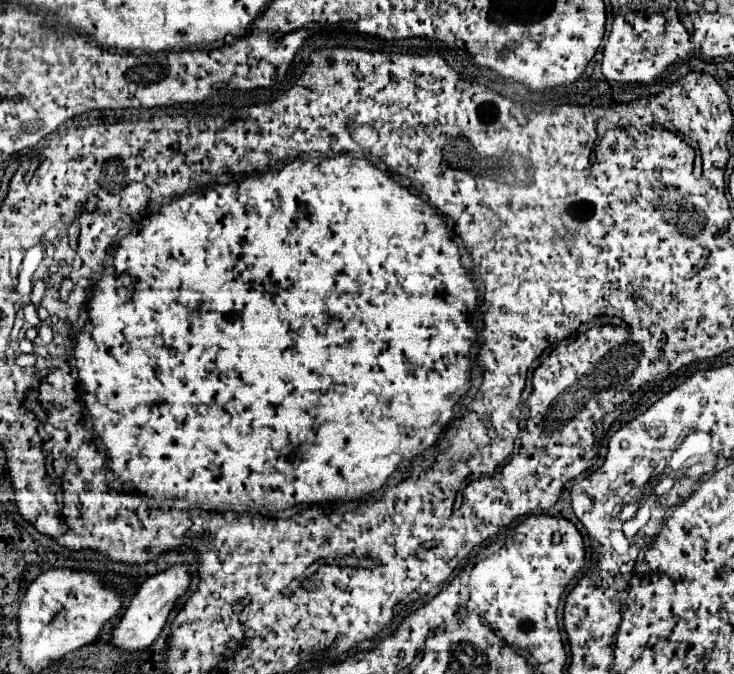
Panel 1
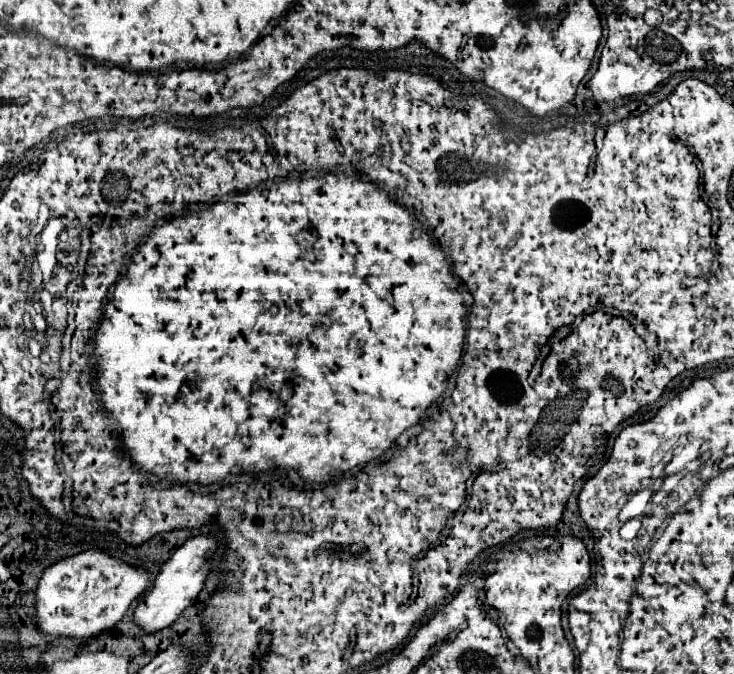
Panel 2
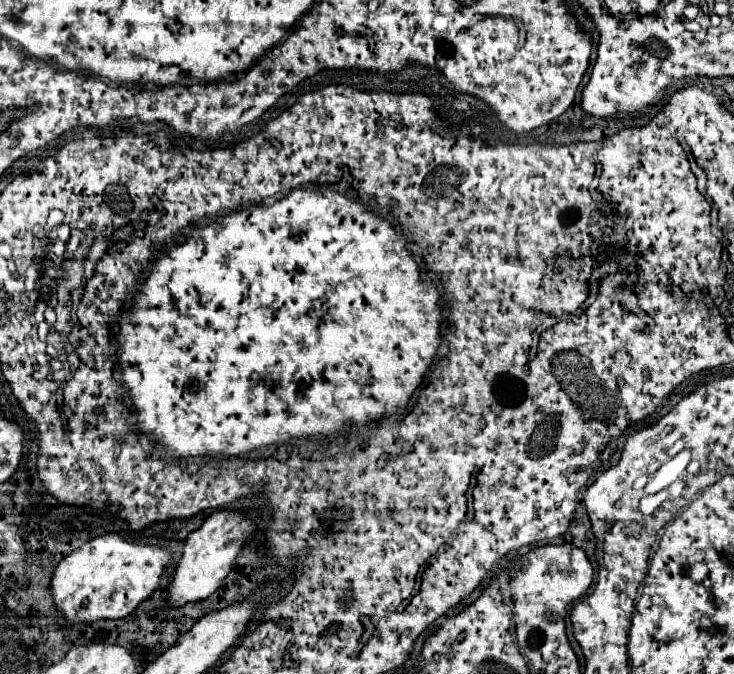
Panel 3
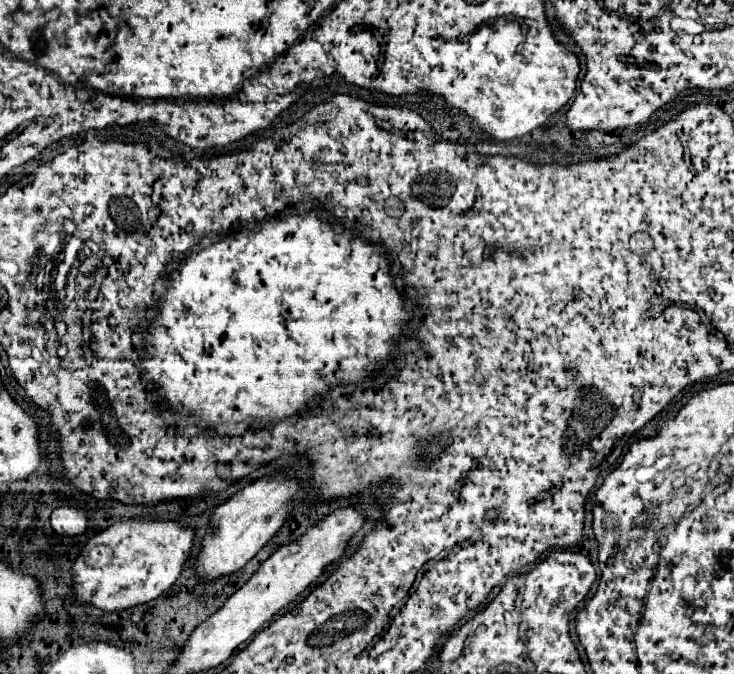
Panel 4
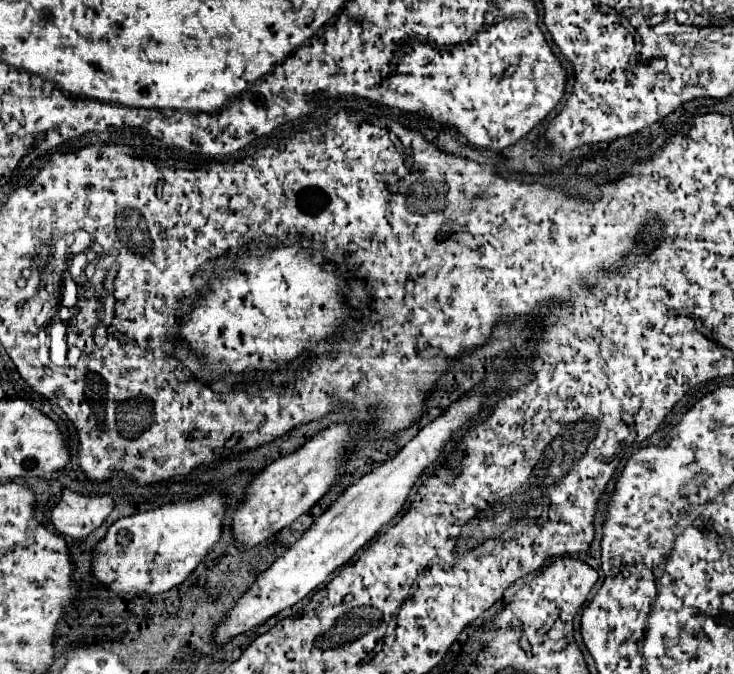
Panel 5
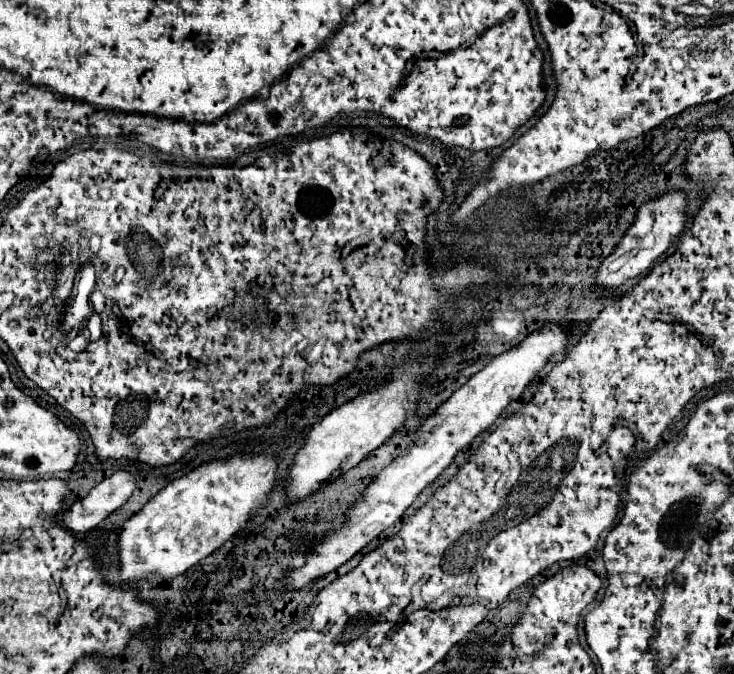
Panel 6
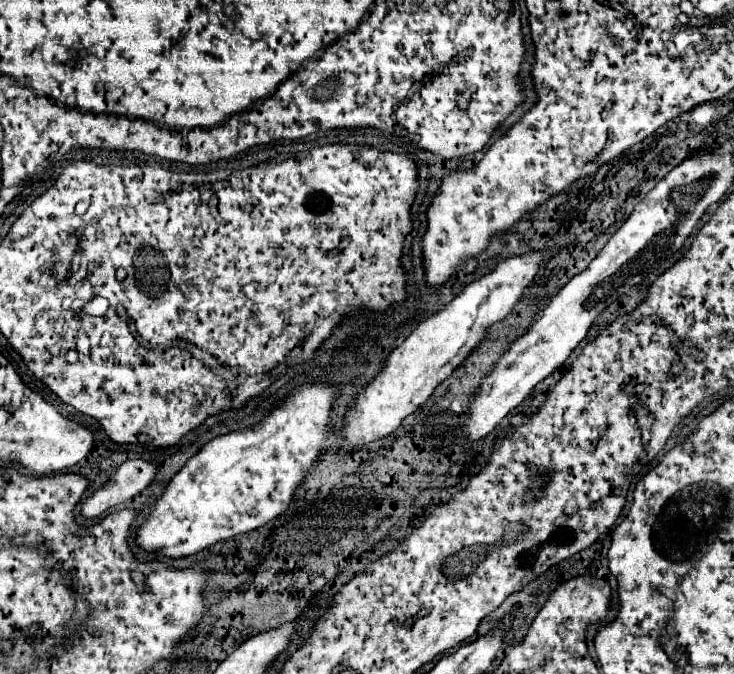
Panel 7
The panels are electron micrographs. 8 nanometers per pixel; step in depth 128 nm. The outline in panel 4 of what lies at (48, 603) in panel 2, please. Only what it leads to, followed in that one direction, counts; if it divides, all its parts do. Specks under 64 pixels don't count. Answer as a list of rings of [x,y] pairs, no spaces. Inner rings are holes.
[[[122,520],[106,530],[98,532],[88,540],[82,554],[74,562],[72,582],[76,588],[76,598],[82,604],[92,604],[106,612],[132,608],[158,598],[162,592],[170,590],[180,578],[190,552],[194,546],[194,528],[186,528],[176,520]]]

